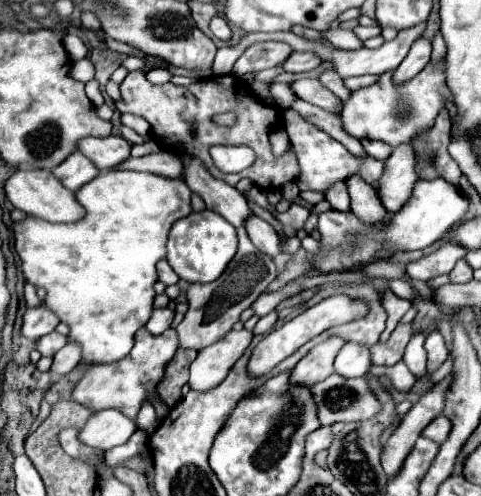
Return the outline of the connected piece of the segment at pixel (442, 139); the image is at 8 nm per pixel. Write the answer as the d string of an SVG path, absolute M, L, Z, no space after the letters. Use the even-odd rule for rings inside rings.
M441 111L433 129L421 133L411 141L411 147L417 155L417 169L421 179L443 177L449 183L459 185L461 171L447 153L449 143L451 143L451 119L447 111Z

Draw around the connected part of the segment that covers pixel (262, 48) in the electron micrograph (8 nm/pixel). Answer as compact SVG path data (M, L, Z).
M281 41L255 43L235 61L233 73L237 77L241 77L245 73L257 73L257 71L269 69L269 67L281 65L291 55L291 51L293 49L287 43L281 43Z

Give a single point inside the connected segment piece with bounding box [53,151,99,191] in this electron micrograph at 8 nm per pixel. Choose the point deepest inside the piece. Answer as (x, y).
(76, 170)

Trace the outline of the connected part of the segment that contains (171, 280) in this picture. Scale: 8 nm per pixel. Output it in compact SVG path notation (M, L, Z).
M161 259L161 261L157 263L157 273L159 273L159 281L161 281L163 285L175 285L175 283L179 281L177 273L171 269L171 265L169 265L165 259Z

